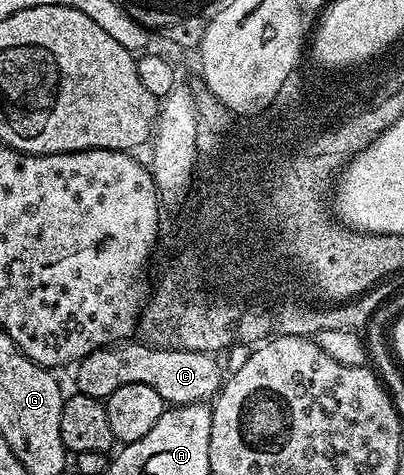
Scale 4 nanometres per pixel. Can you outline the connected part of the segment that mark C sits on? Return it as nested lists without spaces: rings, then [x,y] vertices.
[[[140,340],[115,342],[112,346],[104,346],[91,352],[77,363],[78,393],[104,400],[111,396],[111,392],[115,392],[115,388],[123,388],[123,384],[147,384],[147,388],[155,388],[155,392],[159,392],[159,396],[167,404],[186,406],[192,402],[208,403],[216,398],[223,385],[223,366],[216,360],[218,359],[212,353],[203,351],[166,350],[148,346]]]

